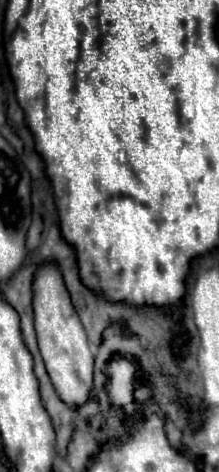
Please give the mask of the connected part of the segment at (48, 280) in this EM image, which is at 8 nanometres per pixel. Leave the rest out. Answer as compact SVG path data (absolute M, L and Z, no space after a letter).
M54 263L38 269L34 279L34 315L38 349L42 353L50 381L58 397L70 407L82 407L94 391L94 353L88 343L88 335L70 303L70 295L62 283L62 275Z

